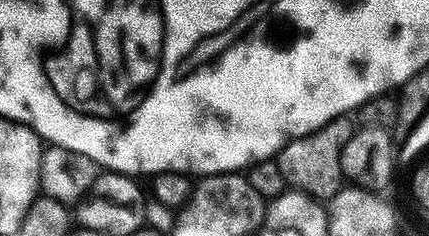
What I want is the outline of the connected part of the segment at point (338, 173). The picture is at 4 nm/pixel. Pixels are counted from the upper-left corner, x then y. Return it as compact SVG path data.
M339 118L328 122L324 126L317 128L312 134L304 134L292 142L288 142L277 154L277 162L280 166L280 174L284 174L287 185L293 191L303 192L306 196L311 196L319 202L328 202L344 187L344 177L342 175L342 151L356 128L353 123L349 124L349 119Z

